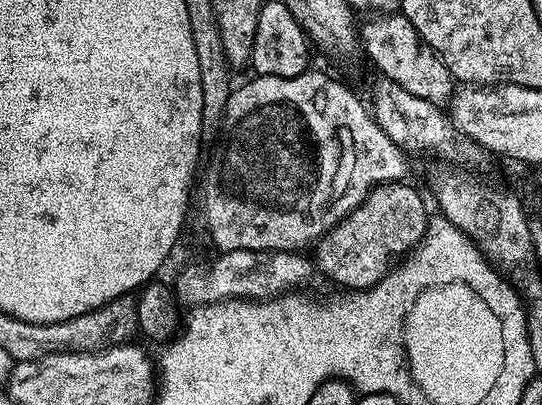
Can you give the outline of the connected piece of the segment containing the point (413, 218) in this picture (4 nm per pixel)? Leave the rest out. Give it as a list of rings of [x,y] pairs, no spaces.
[[[405,180],[387,181],[370,190],[360,207],[353,209],[318,242],[312,257],[319,274],[323,273],[328,280],[343,285],[341,288],[346,291],[370,289],[390,276],[394,257],[405,258],[426,234],[426,201],[406,184]]]

